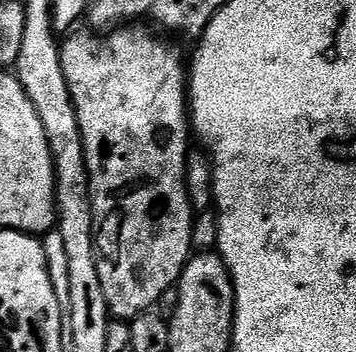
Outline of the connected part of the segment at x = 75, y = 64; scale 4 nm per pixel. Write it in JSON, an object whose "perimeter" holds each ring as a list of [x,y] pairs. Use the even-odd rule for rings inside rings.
{"perimeter":[[[128,24],[123,28],[116,28],[107,35],[108,38],[105,42],[99,42],[96,37],[91,33],[88,34],[76,34],[65,37],[62,42],[62,49],[60,55],[62,56],[62,68],[66,74],[66,80],[68,81],[68,87],[72,93],[72,100],[74,102],[74,108],[78,114],[78,128],[82,132],[82,144],[84,145],[84,151],[86,152],[86,168],[88,169],[88,179],[90,180],[90,200],[92,201],[92,211],[94,212],[94,240],[96,241],[96,263],[98,264],[98,280],[102,280],[102,292],[106,292],[106,304],[108,305],[109,315],[116,320],[131,320],[137,318],[140,314],[151,311],[153,307],[159,303],[162,292],[166,292],[166,288],[176,286],[180,280],[180,274],[184,270],[185,264],[188,263],[190,255],[193,253],[192,248],[192,224],[194,221],[194,211],[191,206],[191,200],[187,194],[186,178],[186,164],[187,156],[190,151],[190,145],[188,145],[188,134],[190,138],[190,102],[186,97],[186,58],[179,54],[174,47],[168,42],[163,42],[160,38],[155,38],[148,30],[143,30],[143,25],[140,24]]]}

